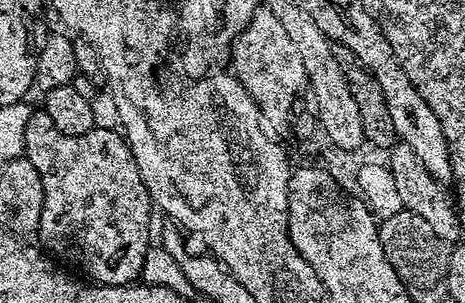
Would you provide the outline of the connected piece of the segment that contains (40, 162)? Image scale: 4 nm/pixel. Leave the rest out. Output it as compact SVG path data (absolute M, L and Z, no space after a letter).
M37 109L27 121L24 158L35 165L43 181L43 217L37 230L40 246L62 264L82 267L94 284L102 287L136 284L142 278L141 270L151 246L149 222L155 216L155 208L124 134L97 125L86 135L68 135L55 129L55 121L47 117L44 109Z

